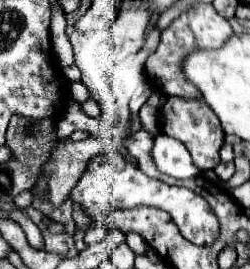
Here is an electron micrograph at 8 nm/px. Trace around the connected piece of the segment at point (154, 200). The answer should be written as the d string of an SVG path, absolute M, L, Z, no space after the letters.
M107 151L101 153L101 157L93 157L87 163L79 183L73 187L71 199L77 201L83 209L87 209L89 215L93 217L115 209L153 205L167 211L173 217L185 239L197 245L207 245L209 241L213 241L213 237L217 237L217 219L213 217L213 213L209 213L209 205L205 205L203 197L185 187L169 187L161 181L147 177L145 173L141 173L141 169L137 169L137 165L133 165L119 151Z

